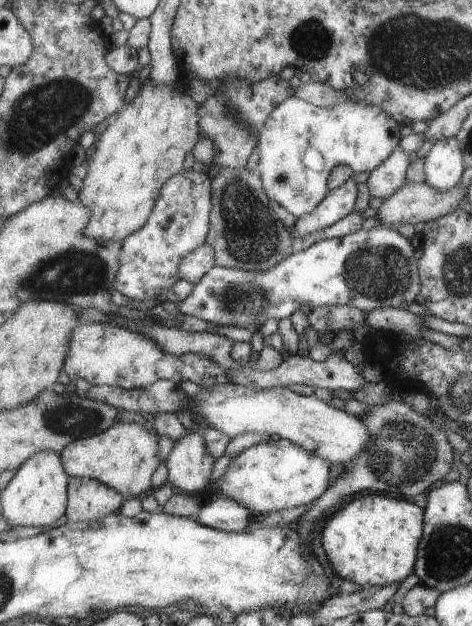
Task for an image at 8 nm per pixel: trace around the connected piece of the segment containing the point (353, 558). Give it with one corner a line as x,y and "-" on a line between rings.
379,495
360,496
344,504
344,508
340,508
334,516
325,521
320,532
322,548
338,578
351,580
361,587
401,583
412,573
422,534
422,508
418,508
412,502
406,502
405,499
394,500

